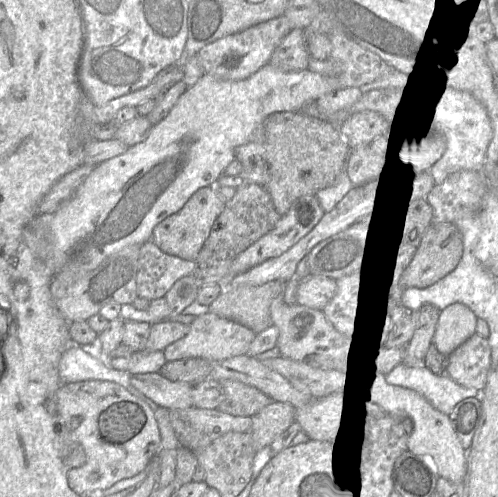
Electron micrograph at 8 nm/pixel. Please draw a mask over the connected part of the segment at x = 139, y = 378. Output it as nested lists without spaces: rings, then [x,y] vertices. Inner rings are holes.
[[[161,372],[132,374],[130,382],[157,406],[168,410],[186,409],[193,406],[193,386],[184,382],[171,381]]]

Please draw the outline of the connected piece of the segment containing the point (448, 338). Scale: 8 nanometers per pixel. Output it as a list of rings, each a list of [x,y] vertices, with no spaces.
[[[450,304],[440,313],[432,342],[440,353],[451,354],[476,333],[477,319],[465,304]]]

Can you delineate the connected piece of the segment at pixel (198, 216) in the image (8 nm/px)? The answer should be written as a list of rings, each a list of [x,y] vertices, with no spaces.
[[[215,186],[200,188],[189,198],[181,210],[155,226],[151,241],[169,255],[196,261],[204,242],[210,234],[213,223],[223,211],[224,206],[225,202],[217,193]]]

